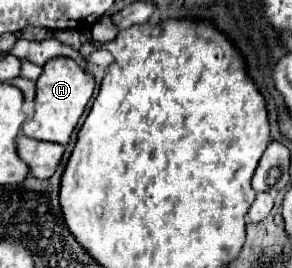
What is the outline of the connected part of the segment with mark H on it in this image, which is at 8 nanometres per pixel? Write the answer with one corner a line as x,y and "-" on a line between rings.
53,58
43,66
43,74
37,80
37,96
35,96
35,116
23,124
23,134
35,140
47,140
57,144
67,144
89,98
93,96
95,78
87,70
83,70
71,58

